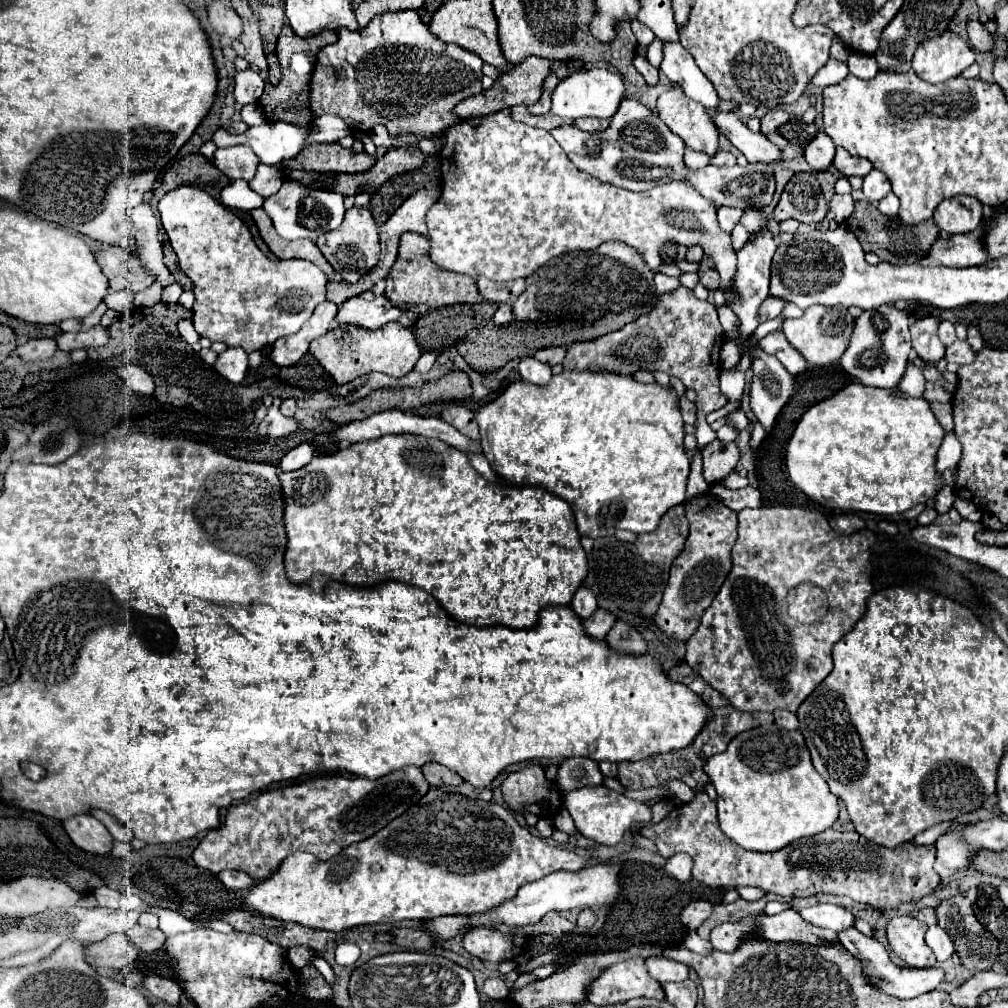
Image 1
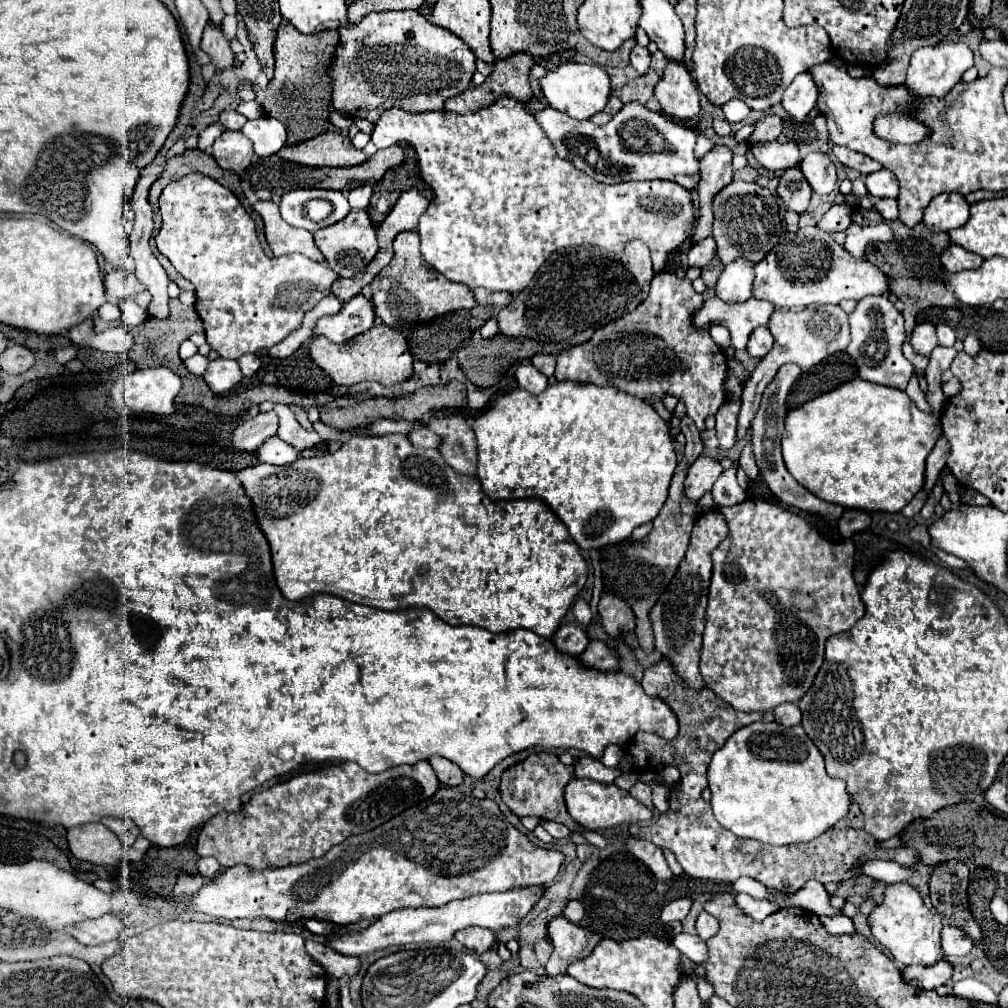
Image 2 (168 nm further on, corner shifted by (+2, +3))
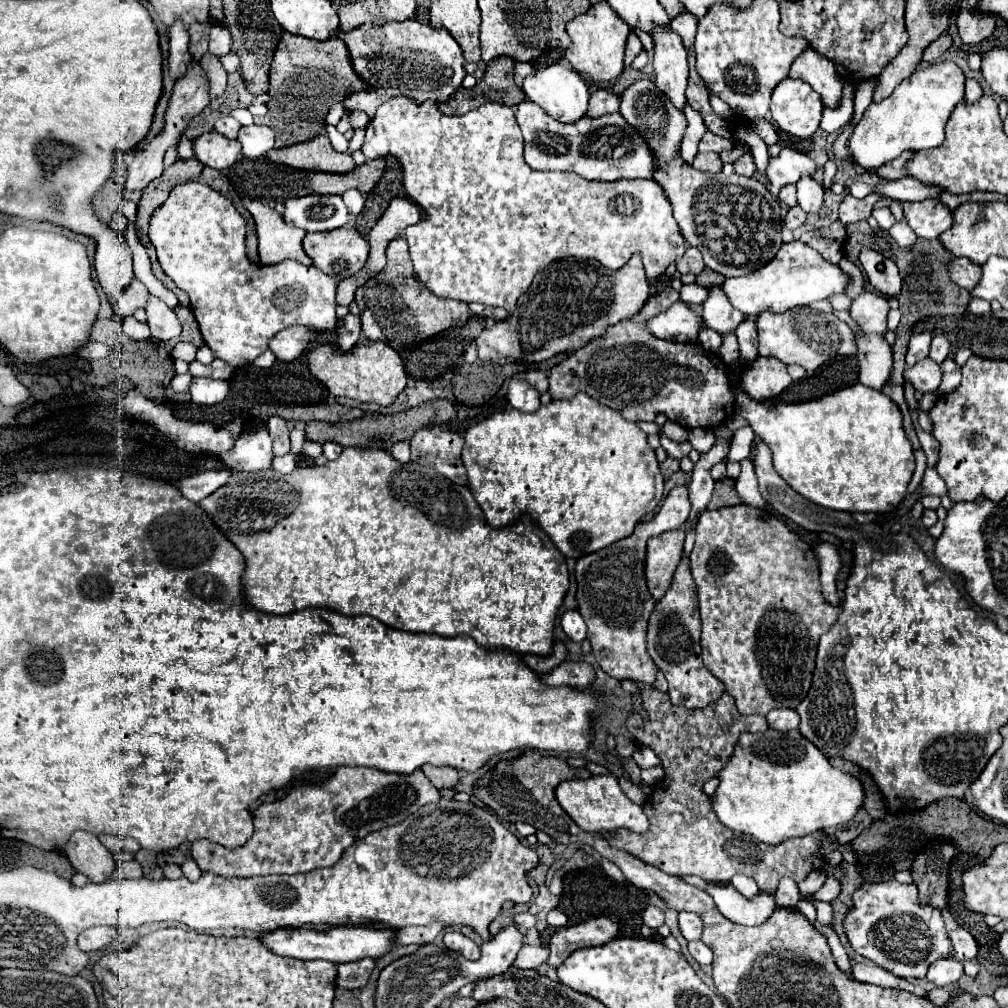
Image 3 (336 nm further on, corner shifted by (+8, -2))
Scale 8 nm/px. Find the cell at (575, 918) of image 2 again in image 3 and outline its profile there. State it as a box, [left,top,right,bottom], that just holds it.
[548,908,568,928]

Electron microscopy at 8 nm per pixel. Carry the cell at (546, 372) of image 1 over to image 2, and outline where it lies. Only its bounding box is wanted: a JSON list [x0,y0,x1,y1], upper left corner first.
[516,361,548,393]

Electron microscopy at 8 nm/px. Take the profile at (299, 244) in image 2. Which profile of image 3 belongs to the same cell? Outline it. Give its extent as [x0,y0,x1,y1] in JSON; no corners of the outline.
[246,200,312,266]

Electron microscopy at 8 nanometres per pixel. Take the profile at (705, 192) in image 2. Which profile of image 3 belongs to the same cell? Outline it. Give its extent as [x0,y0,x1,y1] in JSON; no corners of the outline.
[692,152,722,172]

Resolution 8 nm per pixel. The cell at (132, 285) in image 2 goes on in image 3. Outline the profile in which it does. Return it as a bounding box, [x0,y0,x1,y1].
[114,280,148,316]

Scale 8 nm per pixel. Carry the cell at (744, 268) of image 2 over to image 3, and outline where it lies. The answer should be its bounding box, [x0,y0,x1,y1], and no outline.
[702,286,744,336]

